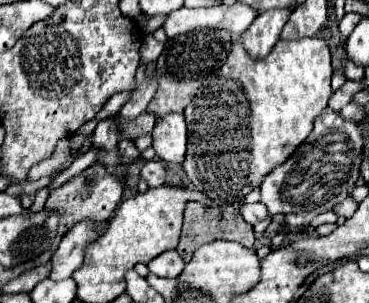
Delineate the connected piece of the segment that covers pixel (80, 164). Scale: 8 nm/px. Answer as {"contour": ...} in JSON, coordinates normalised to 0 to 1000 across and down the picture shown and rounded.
{"contour":[[[244,488],[230,505],[220,508],[179,561],[163,568],[160,581],[152,581],[136,614],[130,614],[130,634],[152,627],[157,614],[168,614],[173,601],[187,597],[198,584],[220,574],[233,554],[252,545],[266,515],[266,495]]]}

